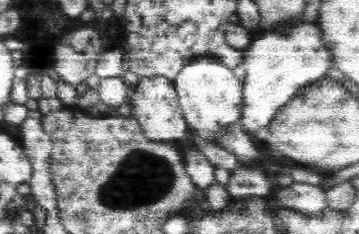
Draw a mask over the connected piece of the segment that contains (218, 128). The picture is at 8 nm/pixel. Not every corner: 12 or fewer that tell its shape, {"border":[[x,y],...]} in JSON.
{"border":[[221,60],[173,84],[188,128],[217,145],[241,118],[242,80]]}

